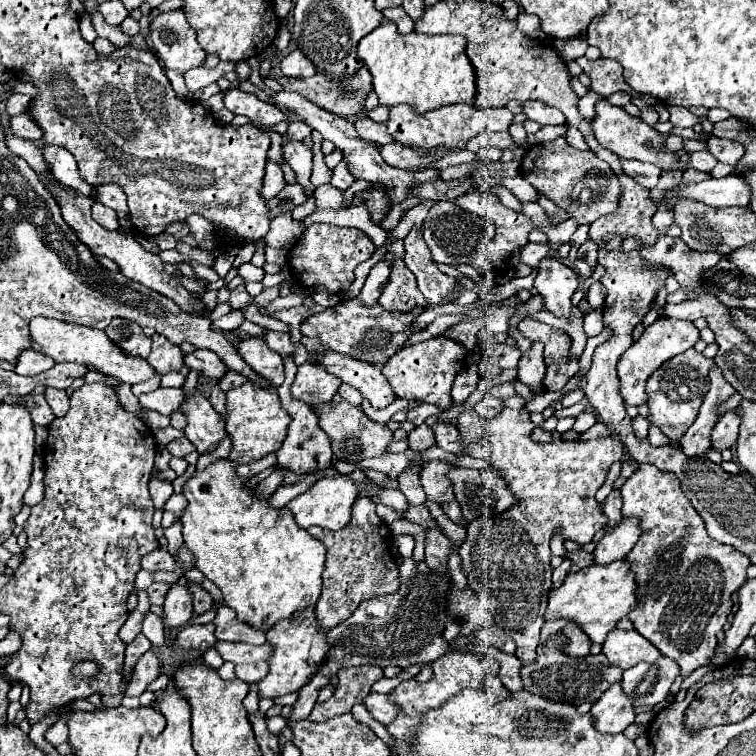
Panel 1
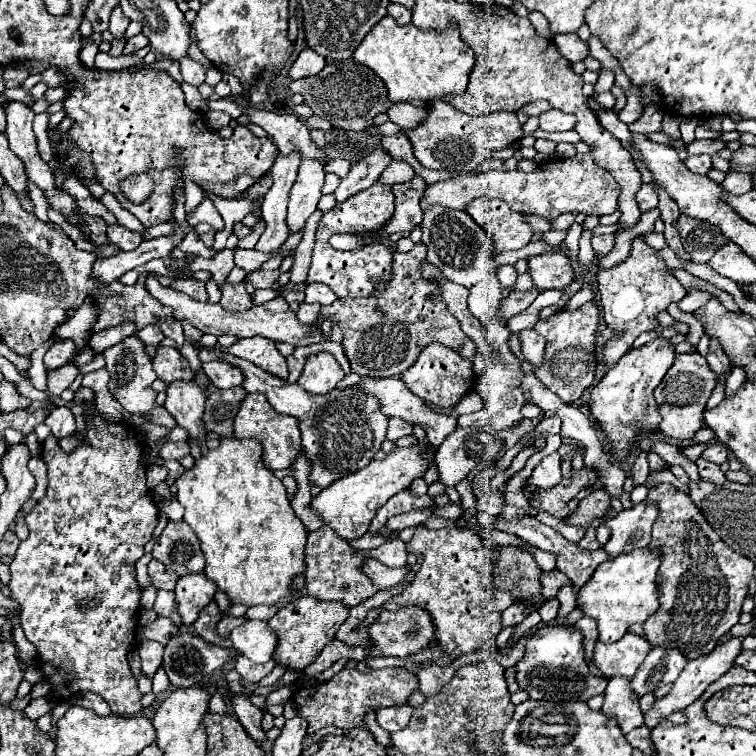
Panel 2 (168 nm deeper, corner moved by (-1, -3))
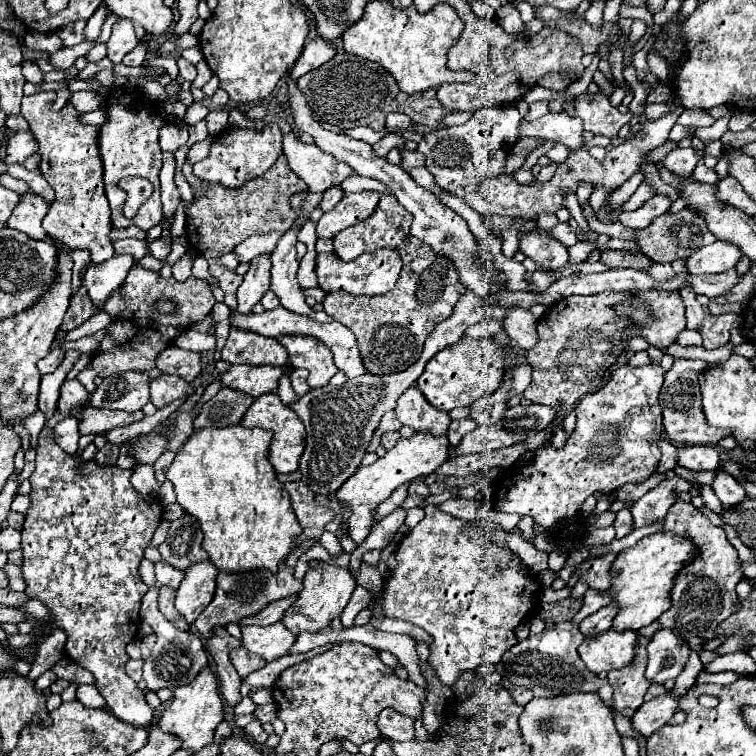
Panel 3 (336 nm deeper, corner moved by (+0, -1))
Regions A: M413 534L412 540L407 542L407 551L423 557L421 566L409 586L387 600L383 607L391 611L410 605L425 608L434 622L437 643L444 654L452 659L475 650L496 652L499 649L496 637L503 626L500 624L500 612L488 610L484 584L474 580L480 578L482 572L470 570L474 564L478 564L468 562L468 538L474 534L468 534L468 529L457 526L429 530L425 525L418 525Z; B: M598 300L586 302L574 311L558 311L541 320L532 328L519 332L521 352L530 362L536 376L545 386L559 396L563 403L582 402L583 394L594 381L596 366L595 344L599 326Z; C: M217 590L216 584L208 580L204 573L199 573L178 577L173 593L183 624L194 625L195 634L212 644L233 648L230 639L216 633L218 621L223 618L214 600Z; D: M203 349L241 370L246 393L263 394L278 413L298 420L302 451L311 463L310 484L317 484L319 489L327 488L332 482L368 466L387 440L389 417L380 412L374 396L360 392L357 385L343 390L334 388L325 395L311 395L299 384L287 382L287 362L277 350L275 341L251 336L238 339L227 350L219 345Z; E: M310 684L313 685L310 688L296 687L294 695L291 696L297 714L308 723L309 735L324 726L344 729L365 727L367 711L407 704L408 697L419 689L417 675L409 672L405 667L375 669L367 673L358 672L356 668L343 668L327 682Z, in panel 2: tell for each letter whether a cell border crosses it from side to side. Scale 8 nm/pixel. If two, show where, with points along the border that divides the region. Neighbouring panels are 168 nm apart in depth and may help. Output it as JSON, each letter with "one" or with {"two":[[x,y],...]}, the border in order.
{"A":"one","B":{"two":[[531,328],[545,340],[543,360],[535,371]]},"C":{"two":[[213,599],[198,613],[193,624]]},"D":{"two":[[226,350],[256,365],[286,380]]},"E":"one"}

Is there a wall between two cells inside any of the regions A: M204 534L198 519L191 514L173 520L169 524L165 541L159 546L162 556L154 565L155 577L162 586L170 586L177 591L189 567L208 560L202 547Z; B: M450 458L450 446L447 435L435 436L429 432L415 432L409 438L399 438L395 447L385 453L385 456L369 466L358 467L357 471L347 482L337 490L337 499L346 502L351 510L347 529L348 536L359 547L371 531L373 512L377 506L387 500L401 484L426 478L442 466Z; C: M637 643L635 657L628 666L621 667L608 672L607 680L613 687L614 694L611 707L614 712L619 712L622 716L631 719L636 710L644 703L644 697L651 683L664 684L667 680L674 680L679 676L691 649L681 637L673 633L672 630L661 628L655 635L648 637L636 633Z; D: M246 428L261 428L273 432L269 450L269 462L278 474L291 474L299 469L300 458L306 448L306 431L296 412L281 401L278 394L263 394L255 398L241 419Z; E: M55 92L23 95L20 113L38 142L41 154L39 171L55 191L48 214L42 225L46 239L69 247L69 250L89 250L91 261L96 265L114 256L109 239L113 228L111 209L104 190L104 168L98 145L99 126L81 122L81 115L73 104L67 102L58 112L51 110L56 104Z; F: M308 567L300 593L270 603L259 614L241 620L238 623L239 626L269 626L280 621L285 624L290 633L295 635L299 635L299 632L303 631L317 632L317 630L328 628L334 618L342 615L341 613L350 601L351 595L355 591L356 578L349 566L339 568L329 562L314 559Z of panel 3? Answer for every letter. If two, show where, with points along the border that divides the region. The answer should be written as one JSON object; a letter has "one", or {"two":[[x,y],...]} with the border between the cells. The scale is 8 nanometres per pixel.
{"A":{"two":[[161,559],[172,565],[183,571]]},"B":"one","C":{"two":[[650,637],[645,646],[647,662],[644,671],[644,677],[650,683]]},"D":"one","E":"one","F":{"two":[[298,594],[298,597],[282,615],[281,620]]}}

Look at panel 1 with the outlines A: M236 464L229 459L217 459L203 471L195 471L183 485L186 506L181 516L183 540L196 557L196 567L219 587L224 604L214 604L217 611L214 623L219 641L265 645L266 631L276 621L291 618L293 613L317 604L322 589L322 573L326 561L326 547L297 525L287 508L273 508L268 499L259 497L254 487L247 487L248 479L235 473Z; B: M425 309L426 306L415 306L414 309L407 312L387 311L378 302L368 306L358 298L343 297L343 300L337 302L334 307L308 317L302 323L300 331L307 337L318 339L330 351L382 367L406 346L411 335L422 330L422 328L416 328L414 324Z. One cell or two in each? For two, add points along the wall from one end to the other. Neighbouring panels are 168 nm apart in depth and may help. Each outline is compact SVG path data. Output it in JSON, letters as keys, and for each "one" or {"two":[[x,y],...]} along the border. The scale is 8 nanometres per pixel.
{"A":{"two":[[223,604],[227,604],[232,608],[241,620],[265,632]]},"B":"one"}

